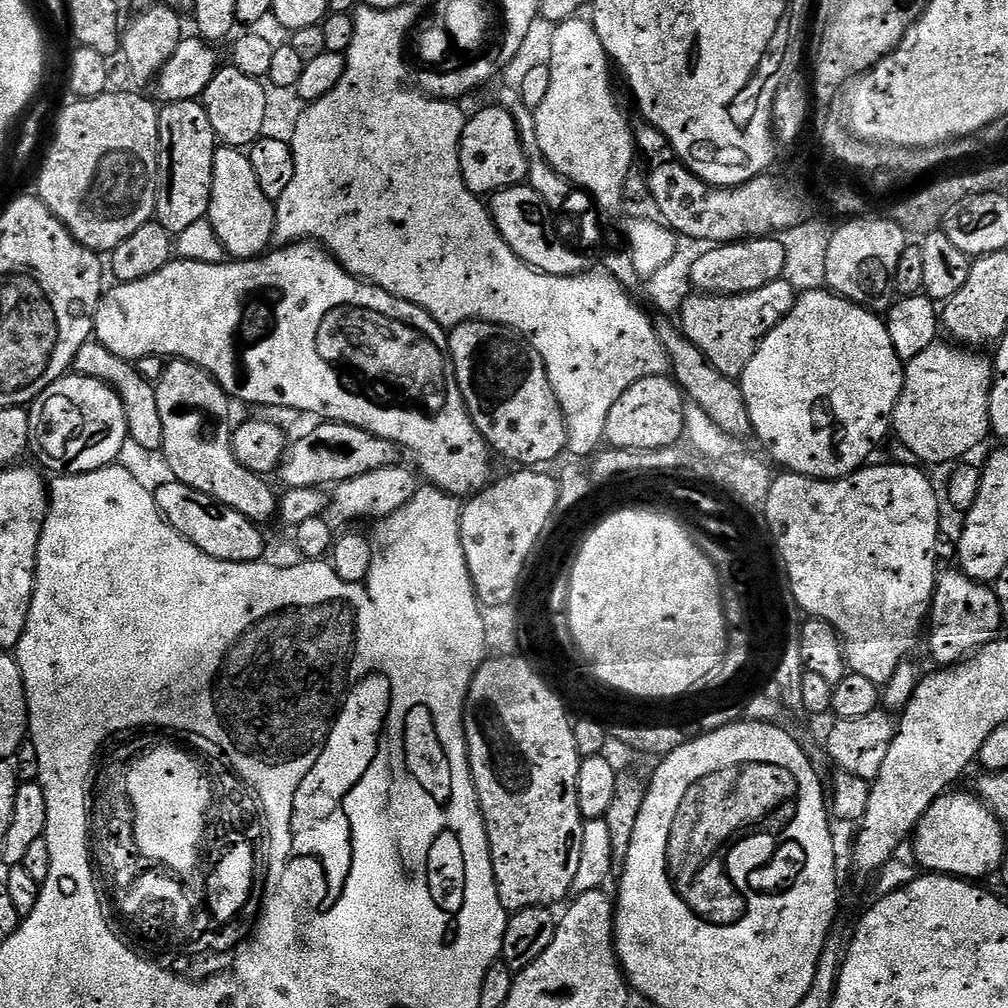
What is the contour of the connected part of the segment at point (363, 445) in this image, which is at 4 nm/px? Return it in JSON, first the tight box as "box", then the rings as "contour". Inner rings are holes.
{"box":[278,422,402,487],"contour":[[[335,422],[317,423],[317,428],[309,430],[305,436],[291,441],[290,447],[280,461],[278,477],[283,487],[335,486],[344,480],[353,480],[376,468],[386,468],[397,463],[402,456],[401,449],[386,438],[380,438],[362,430],[358,426]]]}

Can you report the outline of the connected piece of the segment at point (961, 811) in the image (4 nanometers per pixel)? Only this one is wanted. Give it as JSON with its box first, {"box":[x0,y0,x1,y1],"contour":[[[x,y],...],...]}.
{"box":[910,790,1005,882],"contour":[[[949,790],[938,797],[926,810],[926,814],[918,822],[914,835],[910,840],[910,848],[916,851],[916,860],[921,864],[923,871],[928,874],[954,876],[969,882],[980,882],[983,876],[999,873],[1001,864],[1005,863],[1004,832],[1005,825],[1000,823],[996,813],[988,809],[988,805],[979,795],[967,796],[964,792]]]}

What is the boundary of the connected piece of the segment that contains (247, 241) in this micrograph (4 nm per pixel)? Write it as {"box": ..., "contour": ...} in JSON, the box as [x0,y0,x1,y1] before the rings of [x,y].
{"box":[206,147,276,260],"contour":[[[217,147],[212,175],[212,201],[206,219],[212,223],[214,234],[229,257],[254,260],[269,251],[276,225],[276,206],[273,200],[266,198],[266,194],[262,194],[262,186],[258,186],[258,178],[247,151]]]}

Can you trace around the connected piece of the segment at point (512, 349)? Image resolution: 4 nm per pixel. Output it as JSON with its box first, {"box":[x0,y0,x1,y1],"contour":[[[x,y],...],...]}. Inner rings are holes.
{"box":[448,320,568,466],"contour":[[[466,320],[448,332],[448,353],[456,371],[456,381],[474,426],[497,457],[505,456],[516,466],[548,466],[568,446],[566,418],[550,386],[546,366],[534,346],[518,332],[490,320]]]}

